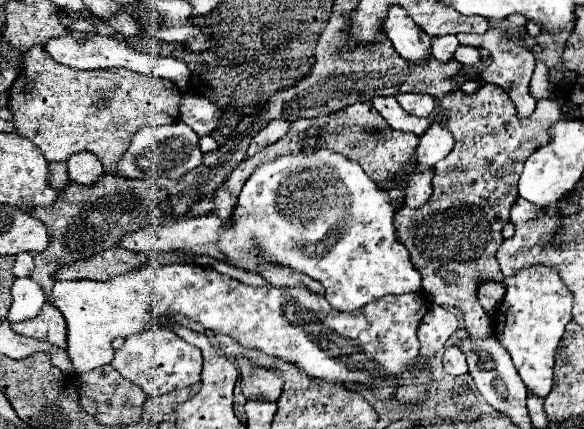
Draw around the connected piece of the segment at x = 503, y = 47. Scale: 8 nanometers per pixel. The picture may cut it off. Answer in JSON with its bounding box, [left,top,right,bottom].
[457,24,535,116]

